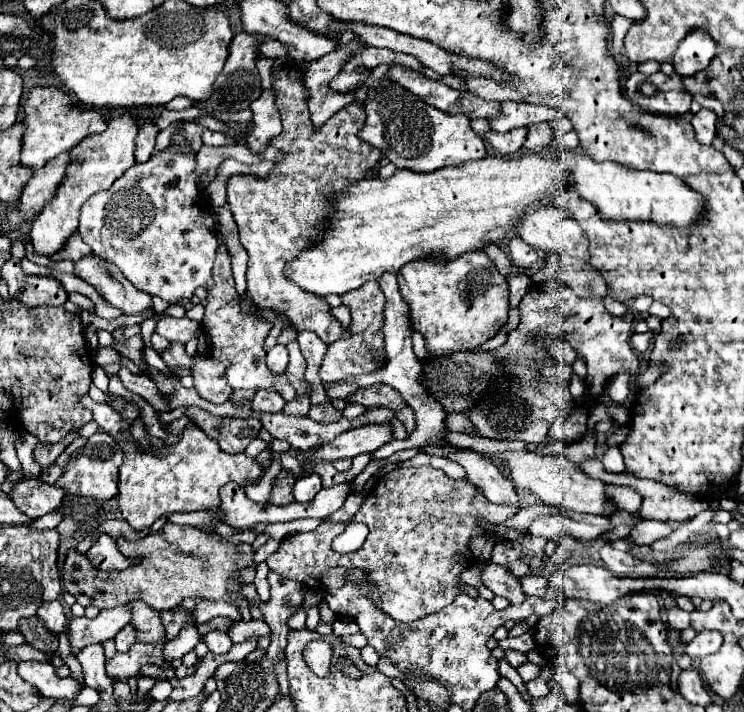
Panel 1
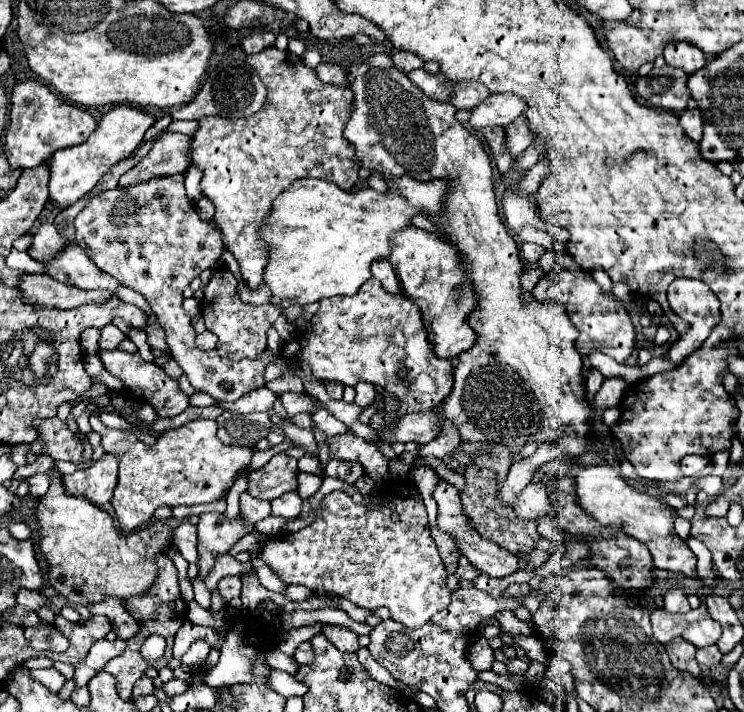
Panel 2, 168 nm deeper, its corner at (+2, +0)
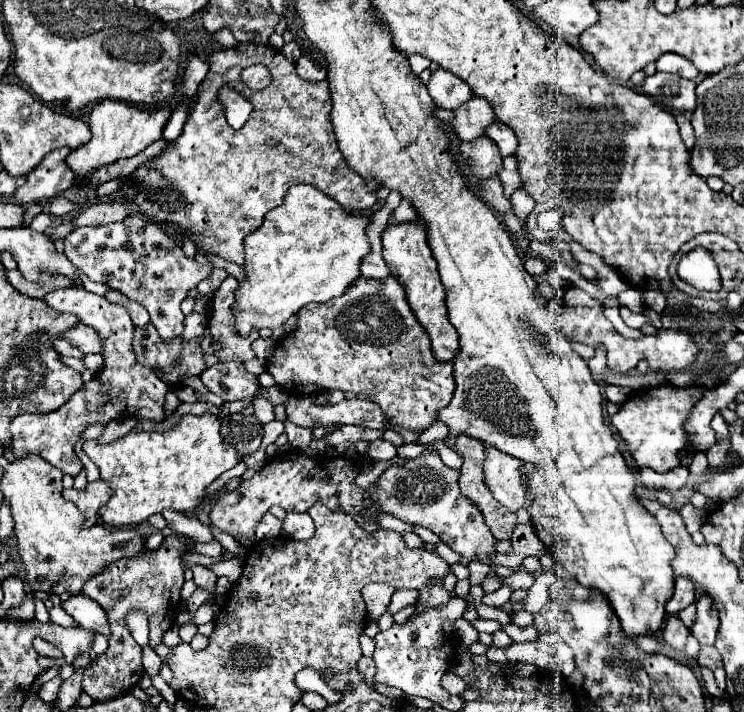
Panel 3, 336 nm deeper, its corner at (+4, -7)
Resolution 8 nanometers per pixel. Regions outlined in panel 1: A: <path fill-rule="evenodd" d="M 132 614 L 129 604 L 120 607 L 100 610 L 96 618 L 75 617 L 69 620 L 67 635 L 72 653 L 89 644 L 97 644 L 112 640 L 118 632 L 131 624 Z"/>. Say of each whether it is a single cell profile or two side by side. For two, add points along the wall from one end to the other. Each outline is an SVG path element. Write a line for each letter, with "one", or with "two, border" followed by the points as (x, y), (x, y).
A: one

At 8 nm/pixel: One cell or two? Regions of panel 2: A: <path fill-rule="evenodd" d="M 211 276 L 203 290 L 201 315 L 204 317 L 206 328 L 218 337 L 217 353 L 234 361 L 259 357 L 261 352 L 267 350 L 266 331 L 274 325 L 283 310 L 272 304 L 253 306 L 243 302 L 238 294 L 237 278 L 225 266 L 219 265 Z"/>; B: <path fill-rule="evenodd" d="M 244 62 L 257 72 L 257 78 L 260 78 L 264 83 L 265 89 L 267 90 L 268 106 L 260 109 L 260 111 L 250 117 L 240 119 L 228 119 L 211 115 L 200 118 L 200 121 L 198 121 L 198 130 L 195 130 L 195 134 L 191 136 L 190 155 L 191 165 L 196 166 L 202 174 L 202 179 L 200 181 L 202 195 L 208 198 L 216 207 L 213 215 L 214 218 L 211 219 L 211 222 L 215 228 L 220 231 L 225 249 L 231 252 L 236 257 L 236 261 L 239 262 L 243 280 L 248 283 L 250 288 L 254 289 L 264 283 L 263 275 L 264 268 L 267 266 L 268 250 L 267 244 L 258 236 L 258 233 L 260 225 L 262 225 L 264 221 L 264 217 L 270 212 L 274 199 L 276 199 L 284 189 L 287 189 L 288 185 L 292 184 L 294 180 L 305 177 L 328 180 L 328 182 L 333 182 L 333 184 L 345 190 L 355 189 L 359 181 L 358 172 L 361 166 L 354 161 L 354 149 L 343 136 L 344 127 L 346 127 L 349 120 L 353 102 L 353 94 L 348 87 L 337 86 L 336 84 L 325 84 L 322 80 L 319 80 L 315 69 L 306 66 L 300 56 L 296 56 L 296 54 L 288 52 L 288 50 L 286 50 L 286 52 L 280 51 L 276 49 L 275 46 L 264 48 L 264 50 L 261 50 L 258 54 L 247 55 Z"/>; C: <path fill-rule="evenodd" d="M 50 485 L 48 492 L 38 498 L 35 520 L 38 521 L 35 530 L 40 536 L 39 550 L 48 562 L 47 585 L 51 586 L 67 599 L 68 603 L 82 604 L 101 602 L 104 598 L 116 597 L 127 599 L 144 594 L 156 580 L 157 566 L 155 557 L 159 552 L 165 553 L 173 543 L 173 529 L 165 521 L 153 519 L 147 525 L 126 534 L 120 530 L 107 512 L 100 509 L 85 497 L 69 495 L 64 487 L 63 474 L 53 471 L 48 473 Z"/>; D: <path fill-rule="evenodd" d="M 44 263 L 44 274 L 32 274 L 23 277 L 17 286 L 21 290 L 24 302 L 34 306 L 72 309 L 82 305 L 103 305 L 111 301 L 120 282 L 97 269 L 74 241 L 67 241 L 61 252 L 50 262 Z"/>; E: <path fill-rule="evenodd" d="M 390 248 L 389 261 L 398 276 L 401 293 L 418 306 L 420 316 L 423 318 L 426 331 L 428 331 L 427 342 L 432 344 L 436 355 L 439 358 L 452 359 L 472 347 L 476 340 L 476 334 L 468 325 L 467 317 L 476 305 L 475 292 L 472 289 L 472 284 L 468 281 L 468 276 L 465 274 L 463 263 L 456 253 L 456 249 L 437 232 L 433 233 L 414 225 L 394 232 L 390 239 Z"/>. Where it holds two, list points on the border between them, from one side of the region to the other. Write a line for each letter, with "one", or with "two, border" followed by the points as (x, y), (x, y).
A: one
B: one
C: one
D: two, border (44, 274), (46, 273), (62, 283), (73, 285), (80, 289), (103, 289), (114, 294)
E: one

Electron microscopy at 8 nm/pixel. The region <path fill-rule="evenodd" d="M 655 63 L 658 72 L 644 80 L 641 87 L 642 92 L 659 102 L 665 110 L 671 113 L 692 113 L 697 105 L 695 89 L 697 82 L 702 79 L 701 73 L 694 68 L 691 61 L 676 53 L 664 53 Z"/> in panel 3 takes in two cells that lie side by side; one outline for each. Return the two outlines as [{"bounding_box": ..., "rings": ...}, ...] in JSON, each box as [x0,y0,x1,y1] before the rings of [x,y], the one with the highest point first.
[{"bounding_box":[655,53,702,82],"rings":[[[664,53],[655,63],[658,72],[676,74],[694,82],[699,82],[702,79],[701,73],[694,68],[694,64],[676,53]]]},{"bounding_box":[641,72,697,113],"rings":[[[656,72],[647,77],[641,90],[671,113],[692,113],[697,105],[697,82],[686,80],[676,74]]]}]

